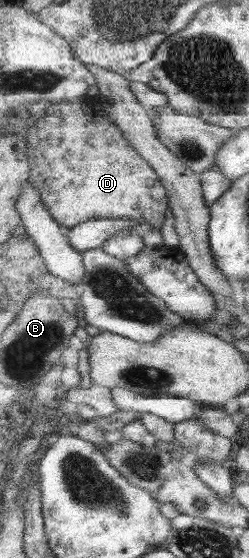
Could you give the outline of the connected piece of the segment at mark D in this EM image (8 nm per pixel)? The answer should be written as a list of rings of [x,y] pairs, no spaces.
[[[81,96],[71,100],[70,102],[60,102],[59,104],[49,104],[43,111],[38,111],[37,119],[32,122],[29,131],[26,135],[26,139],[29,139],[25,143],[27,153],[29,153],[29,161],[31,161],[31,181],[37,191],[41,191],[42,200],[49,213],[53,214],[53,218],[66,230],[75,228],[77,225],[85,224],[90,220],[97,219],[125,219],[126,221],[138,221],[141,230],[146,231],[158,231],[165,221],[165,213],[169,209],[169,197],[167,188],[161,184],[161,178],[159,174],[153,168],[153,165],[149,164],[149,161],[145,161],[145,158],[139,153],[137,148],[131,147],[129,140],[125,138],[123,130],[119,129],[119,126],[105,114],[103,106],[101,106],[100,97]]]

